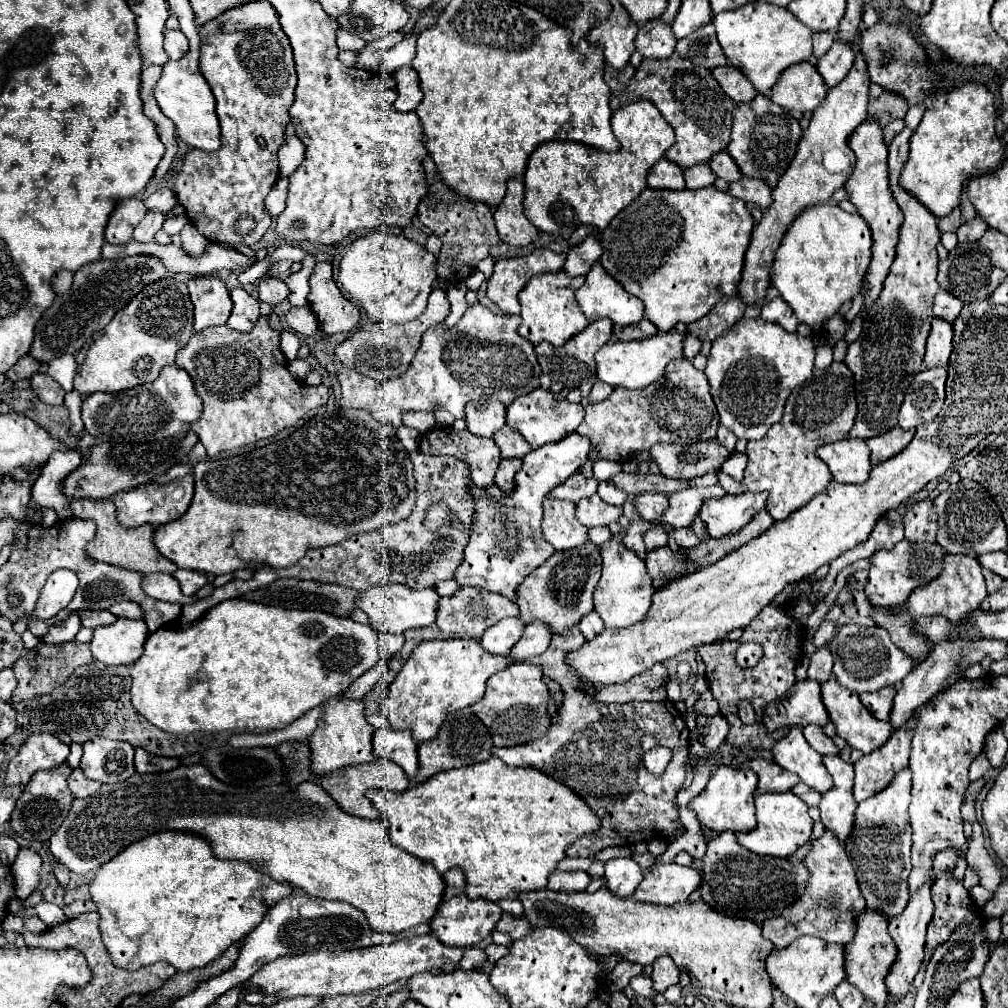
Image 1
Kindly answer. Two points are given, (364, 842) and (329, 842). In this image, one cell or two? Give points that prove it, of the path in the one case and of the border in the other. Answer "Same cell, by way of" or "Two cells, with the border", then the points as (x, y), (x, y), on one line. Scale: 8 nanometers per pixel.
Same cell, by way of (355, 838)

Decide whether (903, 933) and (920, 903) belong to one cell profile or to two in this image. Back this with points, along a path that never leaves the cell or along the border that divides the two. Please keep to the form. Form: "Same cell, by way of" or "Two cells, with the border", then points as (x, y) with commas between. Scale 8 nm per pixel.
Same cell, by way of (910, 918)

